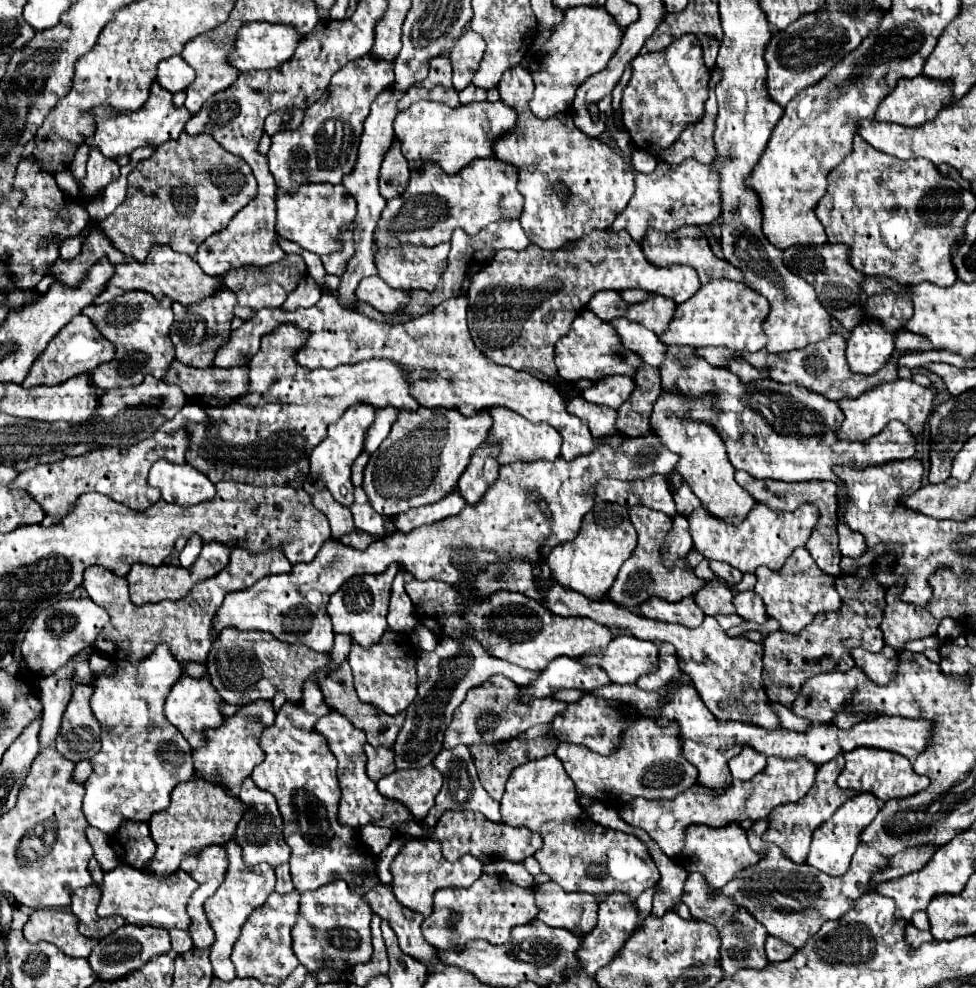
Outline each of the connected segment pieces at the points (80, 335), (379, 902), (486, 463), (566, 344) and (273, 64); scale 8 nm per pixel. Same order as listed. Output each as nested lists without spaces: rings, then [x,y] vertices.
[[[78,314],[76,318],[72,318],[72,322],[68,322],[68,326],[64,326],[64,330],[60,330],[60,334],[56,334],[56,338],[52,338],[52,342],[48,344],[48,350],[44,350],[44,354],[40,354],[40,358],[36,358],[36,362],[32,364],[30,374],[26,376],[22,386],[24,388],[56,386],[60,382],[66,382],[72,376],[92,372],[96,366],[110,362],[114,358],[114,354],[116,354],[116,348],[100,336],[100,332],[90,322],[90,318],[84,314]]]
[[[378,884],[370,892],[366,892],[364,898],[370,902],[372,910],[382,920],[388,920],[390,928],[398,936],[398,944],[400,944],[402,952],[424,962],[428,966],[428,970],[444,970],[444,964],[436,960],[436,948],[432,944],[428,944],[422,936],[422,930],[420,930],[422,920],[424,920],[422,914],[416,914],[416,912],[404,908],[394,898],[392,888],[384,886],[384,884]]]
[[[480,446],[470,458],[468,468],[460,476],[458,490],[466,504],[476,504],[484,490],[498,478],[497,461],[499,446]]]
[[[584,310],[574,322],[572,328],[568,332],[568,336],[560,338],[560,342],[556,344],[556,366],[558,366],[558,376],[568,380],[568,382],[578,382],[584,378],[596,380],[600,376],[608,376],[608,374],[626,374],[626,376],[634,376],[636,368],[642,364],[642,358],[628,352],[620,338],[616,336],[614,328],[596,318],[596,314],[592,314],[590,310]]]
[[[252,22],[238,30],[236,46],[232,54],[228,54],[228,62],[232,62],[232,66],[236,66],[238,70],[272,70],[282,66],[288,58],[292,58],[298,42],[300,42],[300,34],[296,34],[296,30],[292,30],[290,26]]]

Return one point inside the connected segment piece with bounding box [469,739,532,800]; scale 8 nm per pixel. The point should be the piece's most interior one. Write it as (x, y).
(499, 757)

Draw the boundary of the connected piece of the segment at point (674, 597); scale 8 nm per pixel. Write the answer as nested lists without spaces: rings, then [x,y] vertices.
[[[636,506],[636,508],[630,508],[630,520],[638,532],[636,550],[624,562],[624,566],[618,572],[616,582],[608,590],[608,596],[604,596],[602,600],[614,602],[622,608],[636,608],[654,596],[668,600],[668,602],[680,602],[682,598],[696,594],[704,582],[700,578],[696,578],[692,570],[686,570],[684,560],[678,560],[674,570],[666,570],[660,562],[660,544],[664,544],[664,538],[668,534],[668,530],[672,528],[672,518],[666,516],[664,512],[656,512],[656,510],[648,510],[644,506]]]

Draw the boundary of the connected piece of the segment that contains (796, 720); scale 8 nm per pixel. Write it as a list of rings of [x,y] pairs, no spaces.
[[[772,704],[774,712],[780,716],[780,722],[786,730],[808,730],[810,726],[810,720],[802,718],[802,716],[796,716],[794,712],[790,712],[786,706],[780,706],[780,704]]]

